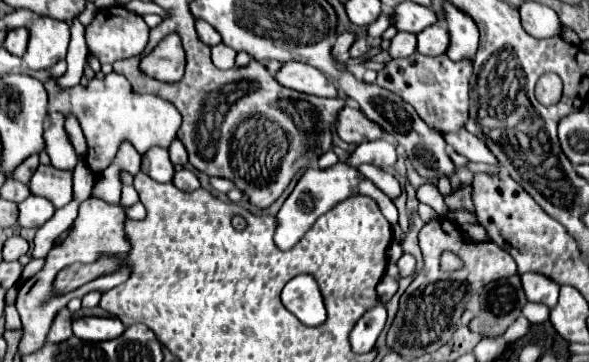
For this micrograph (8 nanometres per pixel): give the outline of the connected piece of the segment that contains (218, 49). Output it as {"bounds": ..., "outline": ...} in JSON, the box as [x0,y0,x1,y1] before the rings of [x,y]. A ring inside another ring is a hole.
{"bounds":[211,44,235,68],"outline":[[[217,44],[211,48],[211,58],[213,58],[213,64],[217,68],[233,68],[235,66],[235,50],[225,46],[225,44]]]}

